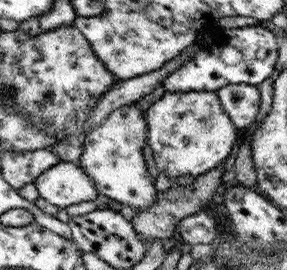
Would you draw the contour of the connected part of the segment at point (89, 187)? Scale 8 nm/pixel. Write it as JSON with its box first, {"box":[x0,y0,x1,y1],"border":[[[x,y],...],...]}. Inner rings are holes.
{"box":[31,161,97,210],"border":[[[59,161],[55,166],[43,170],[31,183],[38,197],[58,210],[79,202],[93,201],[97,196],[92,182],[73,162]]]}

